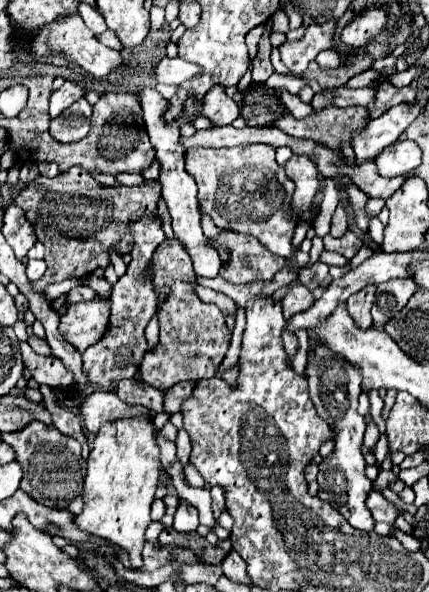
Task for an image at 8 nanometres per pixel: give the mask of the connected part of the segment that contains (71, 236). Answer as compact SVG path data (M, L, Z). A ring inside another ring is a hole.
M80 166L70 168L68 172L62 172L58 178L46 178L38 176L34 180L34 188L26 186L20 196L16 198L16 204L26 210L26 218L36 226L38 240L44 242L46 246L46 256L44 262L48 264L48 270L42 280L34 282L32 288L42 294L42 290L48 284L62 282L68 278L82 278L86 274L92 274L96 268L106 268L110 264L110 250L114 248L120 256L130 254L130 246L134 244L132 234L128 230L128 222L140 216L150 216L150 218L160 218L158 216L158 200L160 200L160 184L158 182L148 182L144 186L102 186L98 184L86 170Z

